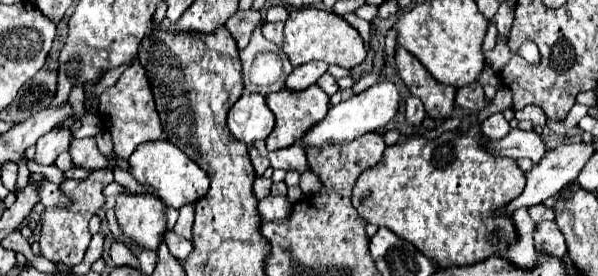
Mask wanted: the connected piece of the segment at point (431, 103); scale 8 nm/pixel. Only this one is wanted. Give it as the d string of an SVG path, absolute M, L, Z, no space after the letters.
M397 46L395 66L411 94L423 102L429 118L445 120L451 116L455 110L455 86L443 86L441 82L435 82L431 74L427 74L427 70L421 66L421 62L407 54L407 50L401 46Z

